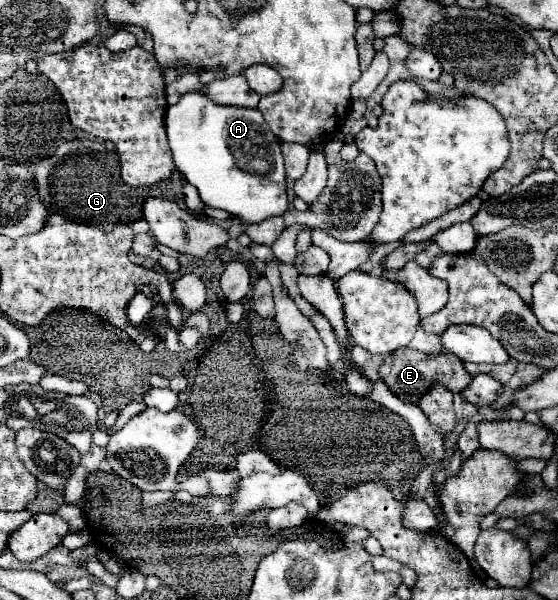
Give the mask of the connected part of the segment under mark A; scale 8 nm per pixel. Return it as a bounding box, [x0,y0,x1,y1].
[164,90,288,224]

